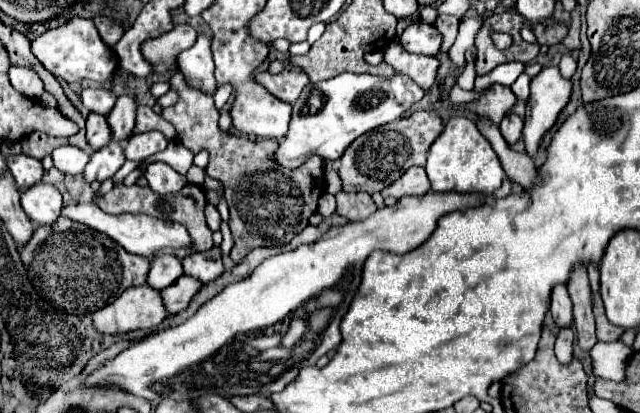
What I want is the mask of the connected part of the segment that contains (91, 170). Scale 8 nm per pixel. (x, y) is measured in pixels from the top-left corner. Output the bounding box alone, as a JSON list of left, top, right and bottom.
[85,141,125,183]

